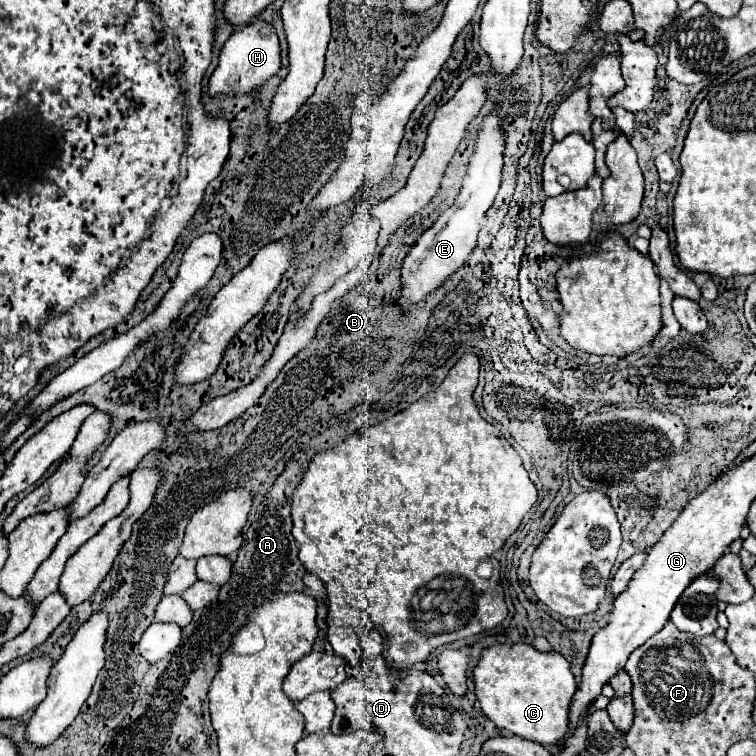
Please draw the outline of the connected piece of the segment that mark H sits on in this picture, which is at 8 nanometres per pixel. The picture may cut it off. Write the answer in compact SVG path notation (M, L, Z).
M255 20L247 28L233 32L229 40L223 44L217 68L209 78L209 96L217 98L249 94L261 88L271 76L275 76L277 70L279 70L279 38L275 34L275 28L269 22Z

